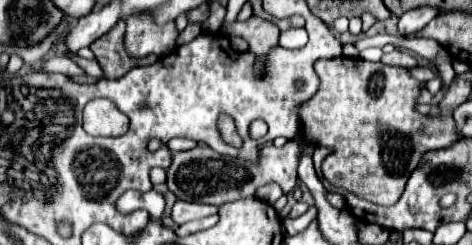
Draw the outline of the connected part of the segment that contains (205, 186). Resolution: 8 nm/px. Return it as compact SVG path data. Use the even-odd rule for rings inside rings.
M289 140L283 148L277 148L273 144L265 144L259 148L259 160L257 164L223 156L215 152L213 148L201 144L187 152L173 152L173 164L167 170L167 186L169 190L179 198L187 202L199 202L199 204L213 204L221 206L225 202L241 200L255 196L255 190L265 186L267 182L277 182L283 190L283 194L293 192L297 184L297 158L301 154L301 148L295 140Z

